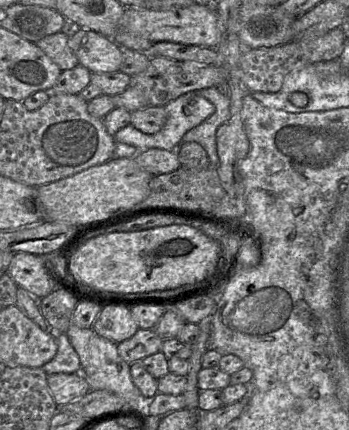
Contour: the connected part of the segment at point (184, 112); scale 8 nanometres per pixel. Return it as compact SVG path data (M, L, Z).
M187 92L164 107L167 120L159 132L145 134L129 124L116 132L116 142L135 146L138 152L150 148L176 151L184 134L201 124L215 111L213 103L195 92Z

